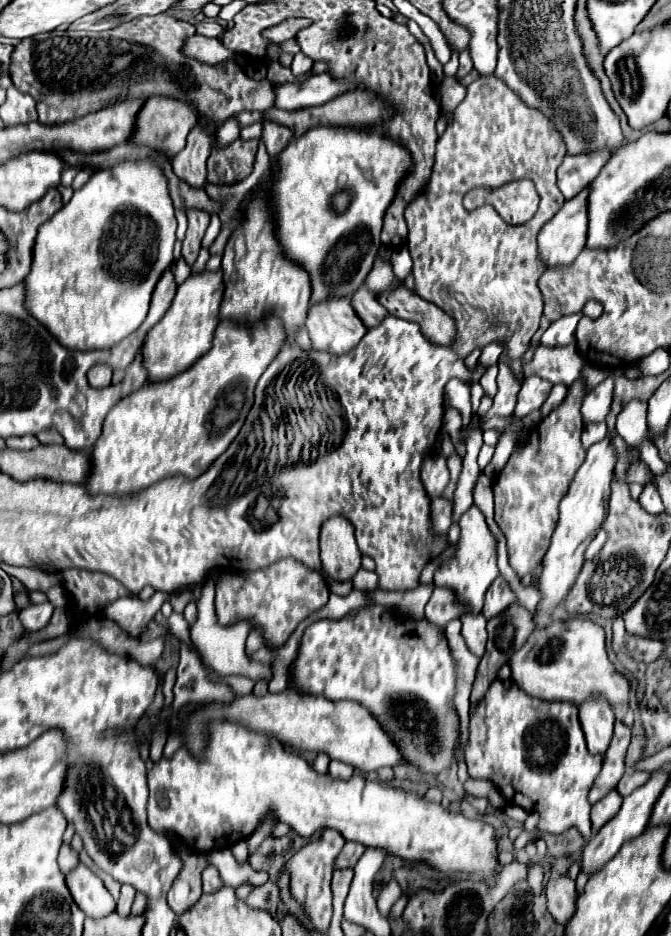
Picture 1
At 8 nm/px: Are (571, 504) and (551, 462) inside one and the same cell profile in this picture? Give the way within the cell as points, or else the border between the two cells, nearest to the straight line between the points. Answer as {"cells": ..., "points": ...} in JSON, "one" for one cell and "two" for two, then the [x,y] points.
{"cells":"two","points":[[542,563],[560,518],[559,506],[561,500],[567,494],[577,470],[579,470],[584,462],[586,449]]}

